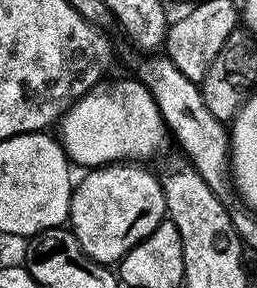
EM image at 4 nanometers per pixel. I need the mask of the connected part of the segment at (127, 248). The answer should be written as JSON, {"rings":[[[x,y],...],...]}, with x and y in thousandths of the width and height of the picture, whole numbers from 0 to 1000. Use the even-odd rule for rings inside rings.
{"rings":[[[537,566],[436,569],[339,597],[339,615],[300,632],[265,781],[311,830],[311,858],[374,913],[455,924],[650,764],[634,632],[560,583]]]}

